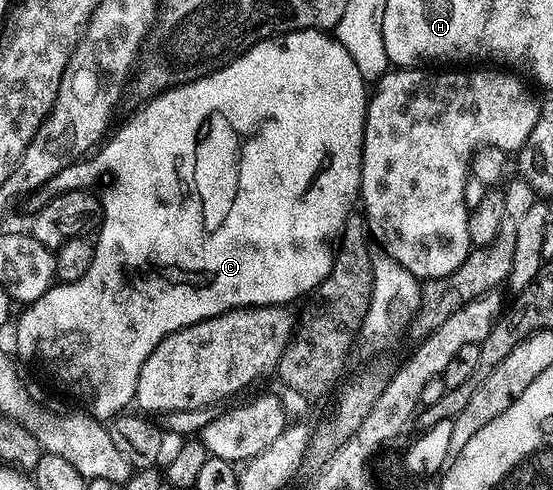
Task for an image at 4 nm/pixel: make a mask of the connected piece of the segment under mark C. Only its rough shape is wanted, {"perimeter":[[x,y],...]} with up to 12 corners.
{"perimeter":[[320,29],[88,158],[101,245],[22,308],[105,423],[162,338],[288,306],[361,195],[367,83]]}

